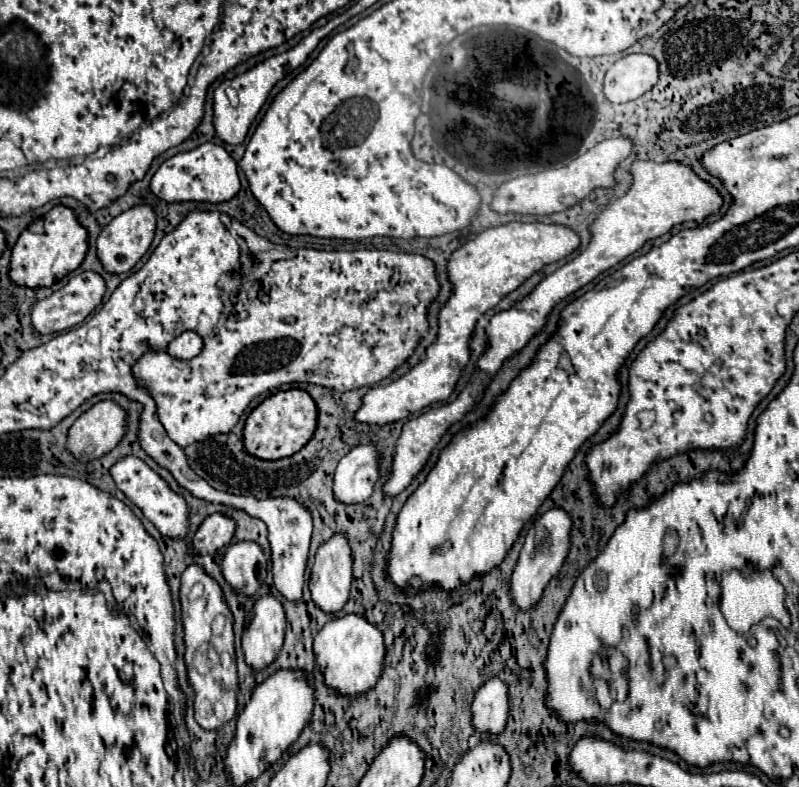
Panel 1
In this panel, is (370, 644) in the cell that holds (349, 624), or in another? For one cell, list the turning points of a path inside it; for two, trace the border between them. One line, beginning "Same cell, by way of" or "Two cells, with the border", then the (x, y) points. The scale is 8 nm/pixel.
Same cell, by way of (363, 632)

